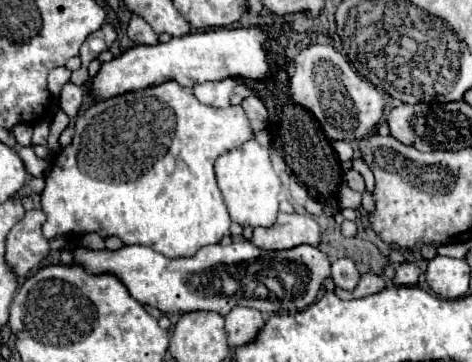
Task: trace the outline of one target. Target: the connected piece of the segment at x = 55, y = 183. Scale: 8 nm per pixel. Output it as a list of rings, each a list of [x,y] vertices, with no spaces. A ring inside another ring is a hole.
[[[165,82],[159,86],[149,86],[143,90],[135,90],[135,92],[125,92],[107,100],[97,100],[95,104],[91,104],[75,122],[75,136],[73,142],[63,148],[55,162],[51,172],[45,178],[45,190],[41,194],[41,210],[47,216],[47,222],[43,224],[43,236],[47,240],[53,240],[57,236],[85,236],[85,234],[99,234],[101,238],[109,238],[109,236],[117,236],[123,240],[123,244],[139,244],[139,246],[151,246],[155,252],[161,252],[165,258],[189,258],[195,256],[199,248],[209,246],[209,244],[217,244],[223,236],[229,234],[229,214],[221,196],[221,190],[217,188],[217,180],[215,180],[215,170],[213,164],[215,160],[233,150],[239,148],[241,144],[245,144],[245,140],[253,138],[253,130],[249,128],[249,118],[245,116],[245,110],[241,106],[229,106],[229,108],[211,108],[201,104],[191,90],[179,86],[177,82]]]

